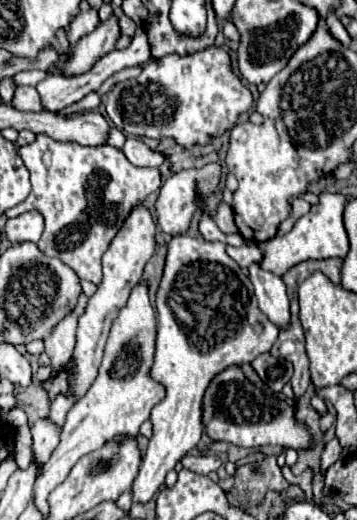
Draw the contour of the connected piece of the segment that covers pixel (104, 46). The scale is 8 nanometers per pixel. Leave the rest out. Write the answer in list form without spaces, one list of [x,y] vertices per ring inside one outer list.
[[[114,16],[108,22],[100,22],[94,32],[90,32],[76,44],[76,48],[74,48],[72,56],[66,60],[62,72],[66,76],[76,76],[76,74],[90,70],[92,64],[100,56],[114,50],[118,36],[120,36],[120,28],[118,28],[118,20]]]

